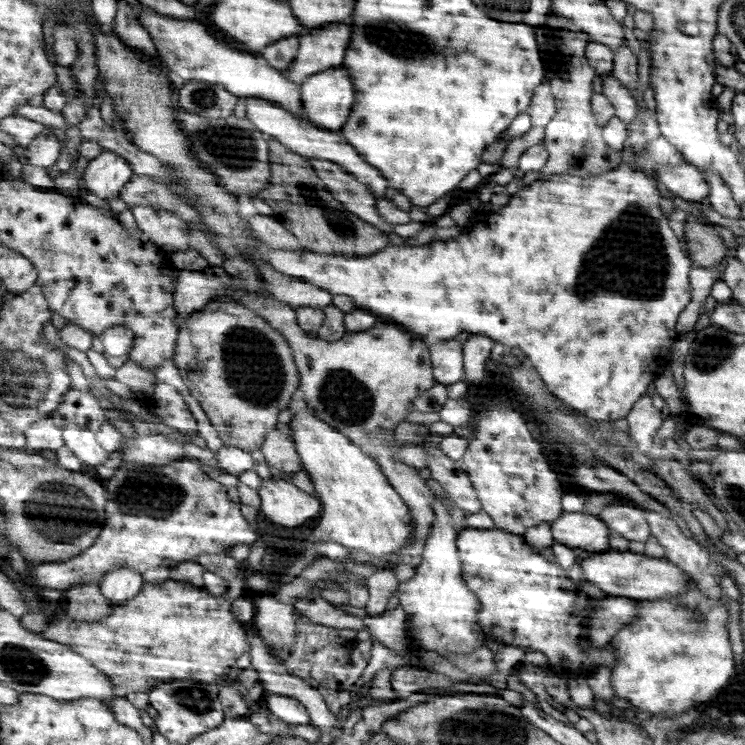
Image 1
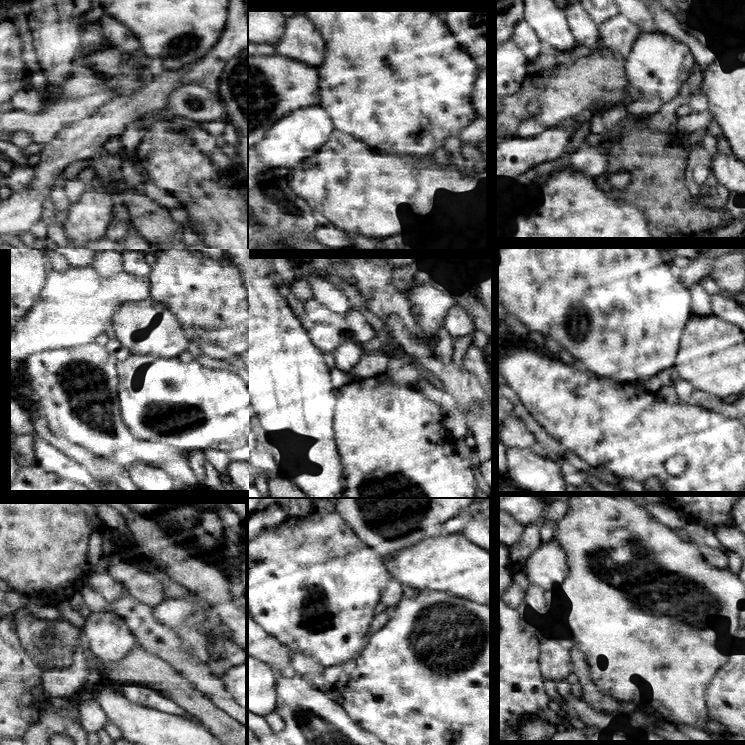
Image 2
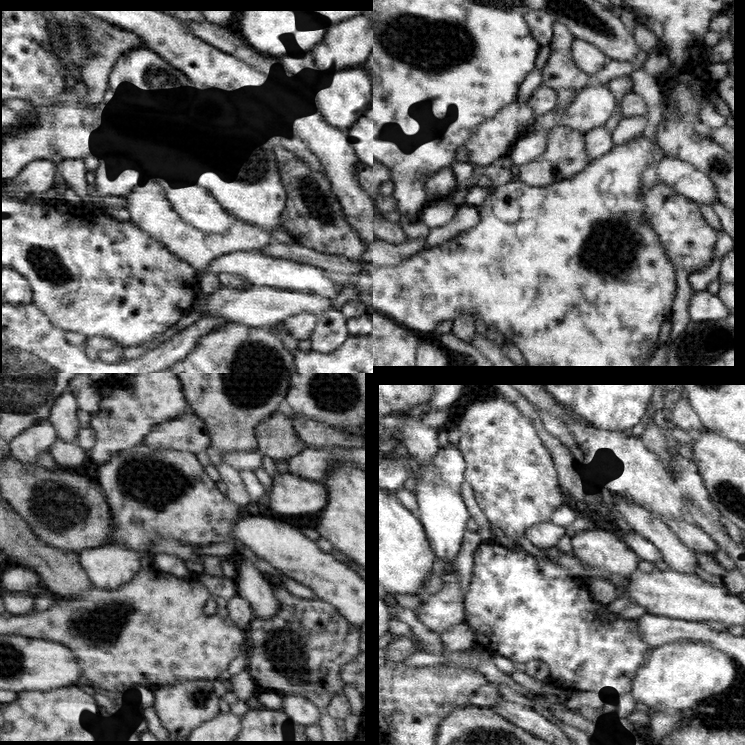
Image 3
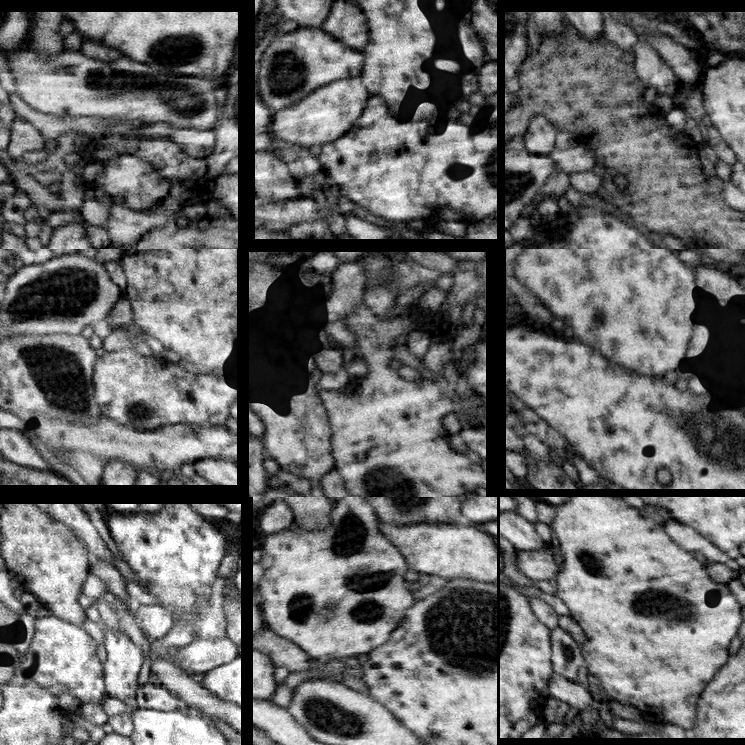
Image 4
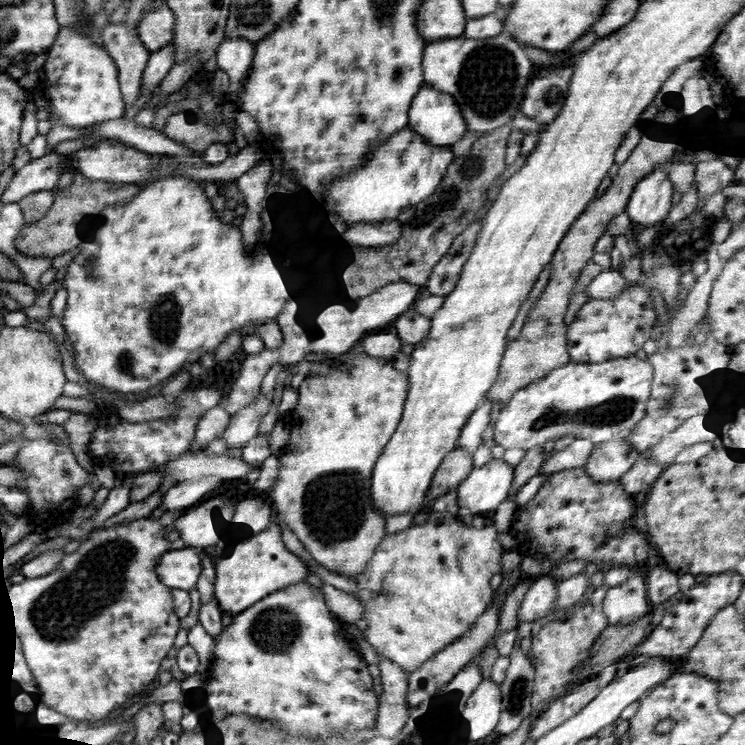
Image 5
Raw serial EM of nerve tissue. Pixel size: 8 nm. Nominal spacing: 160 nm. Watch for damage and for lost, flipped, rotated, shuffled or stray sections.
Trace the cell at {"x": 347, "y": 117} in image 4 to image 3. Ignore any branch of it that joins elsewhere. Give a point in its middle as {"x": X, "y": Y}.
{"x": 342, "y": 98}

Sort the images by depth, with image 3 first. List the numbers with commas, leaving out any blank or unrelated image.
3, 1, 5, 2, 4

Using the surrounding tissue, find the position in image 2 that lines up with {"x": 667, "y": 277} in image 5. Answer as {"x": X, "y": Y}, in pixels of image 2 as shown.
{"x": 92, "y": 274}

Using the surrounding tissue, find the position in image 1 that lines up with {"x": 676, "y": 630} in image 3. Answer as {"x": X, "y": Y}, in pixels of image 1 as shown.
{"x": 670, "y": 618}

